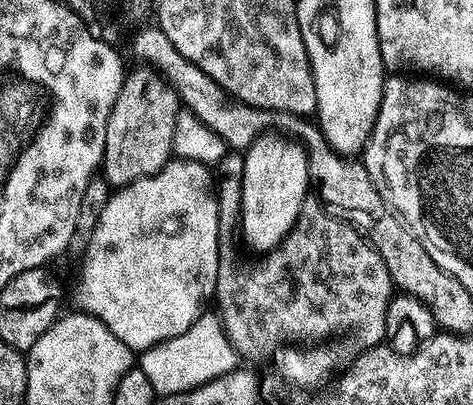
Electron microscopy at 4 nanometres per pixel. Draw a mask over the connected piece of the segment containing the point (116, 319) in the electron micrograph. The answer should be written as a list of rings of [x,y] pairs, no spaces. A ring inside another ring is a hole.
[[[173,158],[161,171],[155,171],[152,175],[143,175],[141,179],[136,179],[132,183],[125,184],[124,187],[113,190],[109,194],[103,207],[99,209],[96,224],[90,233],[84,247],[84,260],[80,263],[80,276],[76,279],[76,303],[81,312],[85,315],[93,315],[96,319],[101,319],[127,347],[131,347],[133,352],[139,353],[166,341],[170,337],[178,337],[178,333],[186,333],[190,325],[205,310],[204,299],[211,300],[216,294],[216,278],[218,277],[218,261],[220,260],[220,222],[218,221],[218,194],[217,184],[207,166],[203,163],[196,163],[192,159]]]

